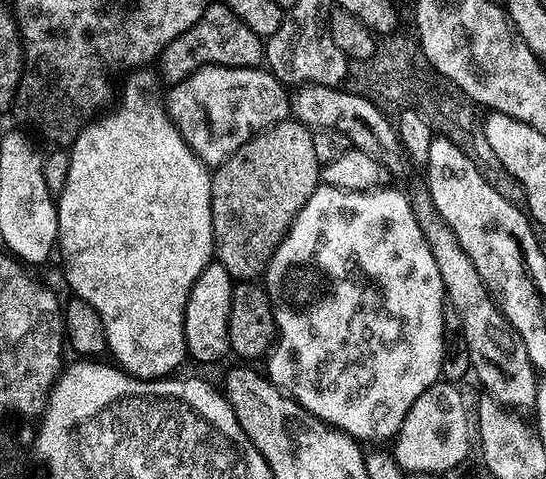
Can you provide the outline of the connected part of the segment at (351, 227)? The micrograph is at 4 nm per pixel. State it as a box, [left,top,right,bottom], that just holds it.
[264,184,448,443]

